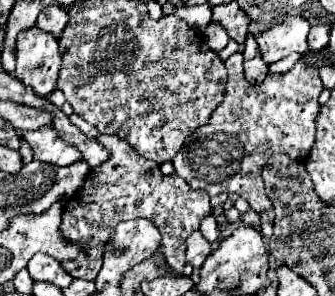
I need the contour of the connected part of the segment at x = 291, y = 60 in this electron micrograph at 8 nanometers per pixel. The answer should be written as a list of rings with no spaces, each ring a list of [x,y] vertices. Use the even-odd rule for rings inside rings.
[[[290,54],[288,58],[270,64],[270,72],[272,72],[272,74],[286,74],[288,70],[292,70],[292,66],[294,66],[300,58],[302,58],[302,56],[298,56],[298,54]]]

